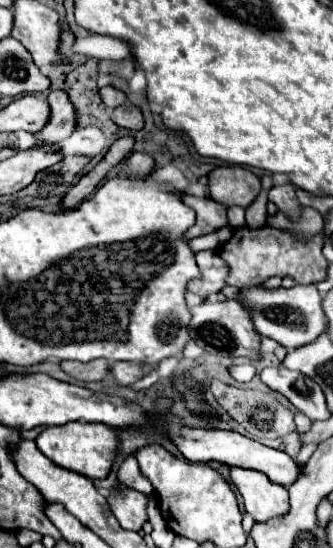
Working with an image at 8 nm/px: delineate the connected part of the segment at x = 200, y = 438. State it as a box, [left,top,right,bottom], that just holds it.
[166,425,302,487]

